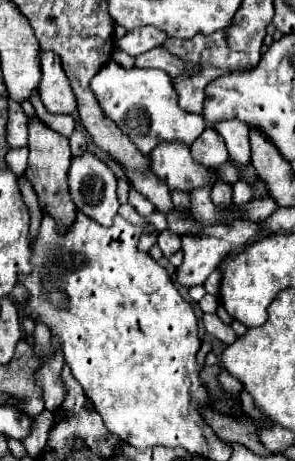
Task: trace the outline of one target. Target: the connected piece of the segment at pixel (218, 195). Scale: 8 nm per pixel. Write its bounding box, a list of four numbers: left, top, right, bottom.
[211,182,231,208]

